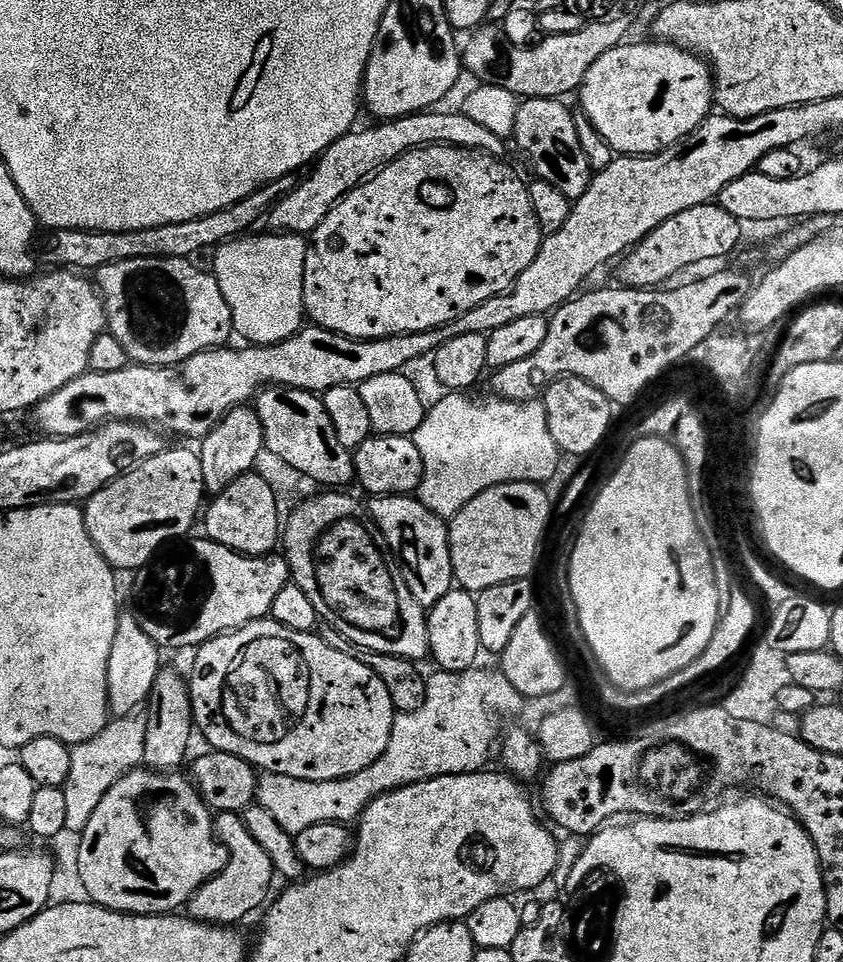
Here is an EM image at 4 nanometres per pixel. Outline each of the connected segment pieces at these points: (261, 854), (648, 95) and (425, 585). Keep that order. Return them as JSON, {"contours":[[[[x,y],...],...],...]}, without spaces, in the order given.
{"contours":[[[[221,812],[215,817],[214,827],[220,843],[228,850],[228,861],[218,875],[211,876],[193,894],[186,905],[186,912],[191,919],[201,920],[204,924],[236,926],[239,925],[239,920],[246,919],[251,912],[259,913],[265,907],[269,899],[268,891],[272,888],[274,869],[270,854],[266,854],[266,850],[254,842],[250,830],[246,830],[243,815]]],[[[619,44],[610,54],[602,54],[580,83],[579,107],[594,122],[598,134],[612,147],[613,153],[626,156],[654,156],[665,148],[685,140],[693,130],[714,112],[714,81],[712,69],[687,48],[676,44]]],[[[412,494],[374,496],[367,501],[366,507],[384,535],[389,553],[394,557],[406,586],[410,586],[410,594],[414,594],[426,610],[433,608],[438,598],[445,596],[454,586],[448,524]]]]}

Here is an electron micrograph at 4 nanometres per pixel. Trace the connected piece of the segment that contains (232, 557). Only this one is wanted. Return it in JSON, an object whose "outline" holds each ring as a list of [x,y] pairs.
{"outline":[[[196,538],[191,543],[195,548],[200,548],[200,556],[208,560],[212,580],[216,580],[216,592],[212,592],[212,600],[208,600],[208,608],[204,608],[204,616],[200,616],[200,624],[196,624],[196,628],[152,628],[152,620],[144,624],[146,634],[150,634],[153,642],[164,650],[195,650],[224,632],[232,632],[255,620],[265,619],[272,611],[274,598],[278,598],[278,590],[290,583],[288,562],[283,555],[244,556],[207,538]]]}

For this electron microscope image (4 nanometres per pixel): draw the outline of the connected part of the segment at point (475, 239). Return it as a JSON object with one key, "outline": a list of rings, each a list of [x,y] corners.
{"outline":[[[447,146],[416,148],[413,152],[407,152],[405,156],[398,158],[393,164],[387,164],[381,172],[359,184],[353,192],[346,193],[333,206],[330,214],[326,214],[326,218],[322,218],[322,222],[312,231],[310,239],[307,241],[308,253],[306,254],[306,266],[304,267],[304,310],[307,319],[317,328],[325,328],[327,332],[333,332],[339,336],[348,336],[351,340],[381,340],[387,336],[401,336],[407,332],[429,332],[431,328],[440,328],[444,324],[449,324],[450,321],[458,319],[462,314],[466,314],[466,310],[474,310],[474,306],[478,306],[482,302],[486,302],[506,291],[516,281],[518,274],[522,270],[526,270],[526,266],[530,266],[530,262],[534,262],[534,258],[540,249],[542,233],[538,222],[534,218],[534,206],[530,206],[528,184],[525,181],[520,181],[519,174],[514,169],[507,168],[503,164],[504,162],[503,159],[489,156],[486,152],[472,152],[468,148],[449,148]]]}

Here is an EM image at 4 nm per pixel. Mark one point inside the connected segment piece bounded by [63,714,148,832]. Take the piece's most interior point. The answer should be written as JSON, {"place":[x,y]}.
{"place":[95,765]}

